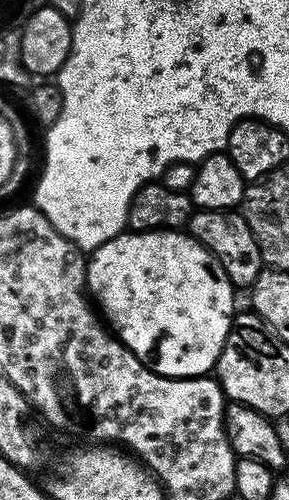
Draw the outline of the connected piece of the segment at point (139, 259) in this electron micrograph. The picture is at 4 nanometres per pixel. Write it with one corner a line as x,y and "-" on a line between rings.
152,229
150,233
124,231
90,250
86,292
105,318
110,332
118,337
122,345
129,347
141,363
162,377
210,374
237,313
237,289
225,275
221,263
217,263
212,253
190,233
174,229

